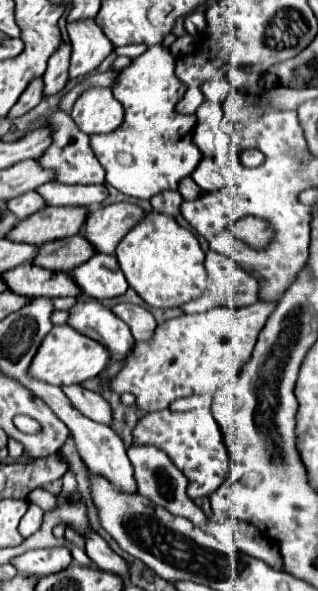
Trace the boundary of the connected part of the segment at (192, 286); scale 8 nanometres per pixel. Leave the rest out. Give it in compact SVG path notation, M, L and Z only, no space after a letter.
M151 211L143 215L143 219L125 235L117 247L117 261L123 267L123 273L129 285L139 293L139 297L151 307L179 307L195 297L199 297L207 287L207 273L205 273L205 253L197 241L197 237L187 229L181 227L169 215Z

